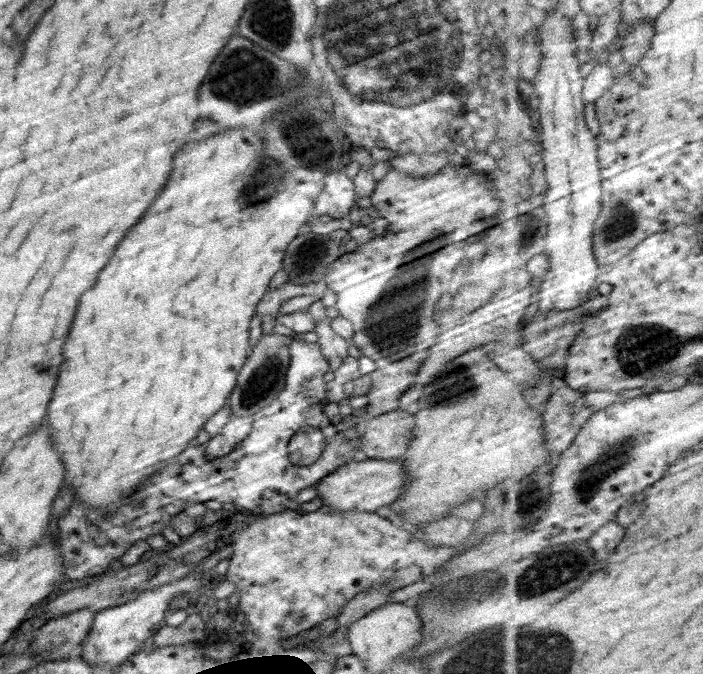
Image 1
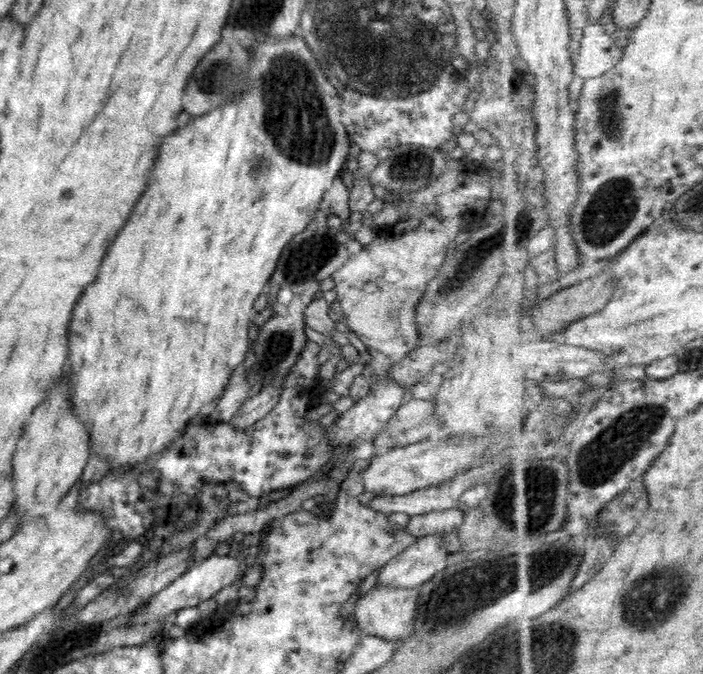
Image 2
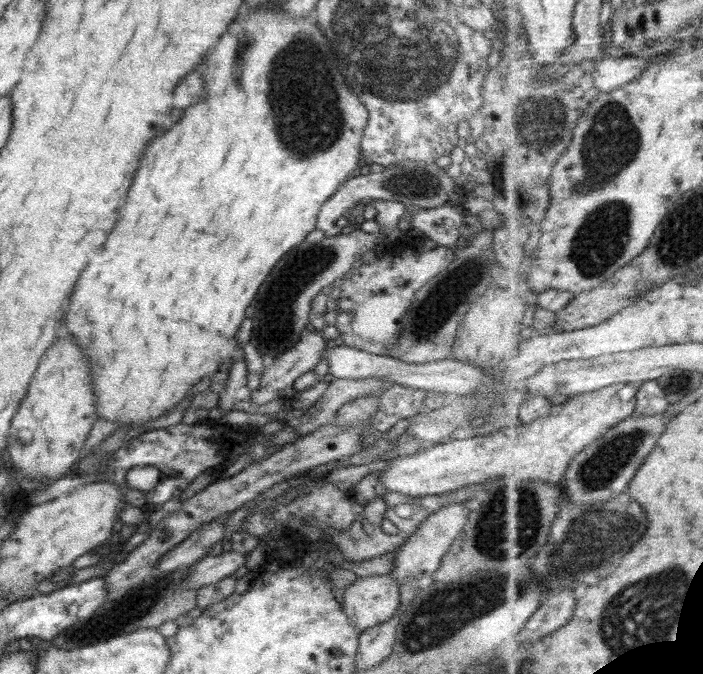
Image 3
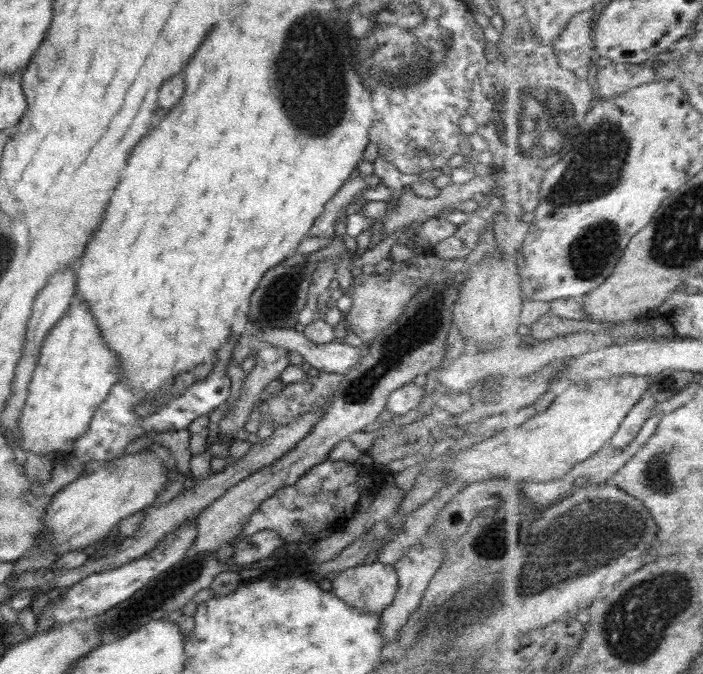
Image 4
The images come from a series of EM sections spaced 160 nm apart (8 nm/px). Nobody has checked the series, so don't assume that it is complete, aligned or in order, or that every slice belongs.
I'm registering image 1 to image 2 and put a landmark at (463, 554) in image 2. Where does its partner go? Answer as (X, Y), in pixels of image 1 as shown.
(452, 565)

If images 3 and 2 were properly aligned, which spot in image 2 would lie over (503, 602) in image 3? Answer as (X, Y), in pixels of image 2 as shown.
(515, 589)

